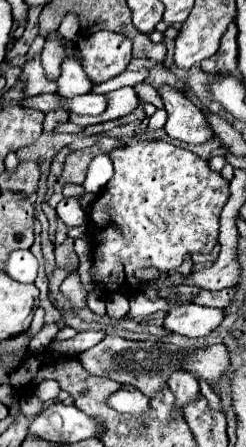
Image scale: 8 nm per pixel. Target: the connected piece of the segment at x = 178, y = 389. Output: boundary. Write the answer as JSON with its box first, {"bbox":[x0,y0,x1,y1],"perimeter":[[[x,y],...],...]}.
{"bbox":[166,369,200,411],"perimeter":[[[184,369],[174,371],[174,373],[168,377],[166,383],[168,383],[170,391],[176,395],[178,411],[182,411],[184,401],[188,401],[188,399],[196,399],[196,395],[200,393],[200,387],[198,387],[196,377],[194,377],[190,371],[184,371]]]}

